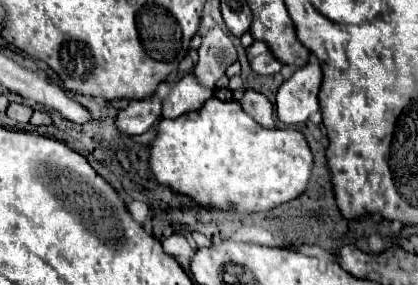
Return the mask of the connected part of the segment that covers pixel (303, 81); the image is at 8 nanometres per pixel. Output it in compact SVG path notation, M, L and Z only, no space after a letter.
M316 60L298 68L276 94L276 114L284 124L306 122L310 114L318 112L318 90L322 82L322 70Z

